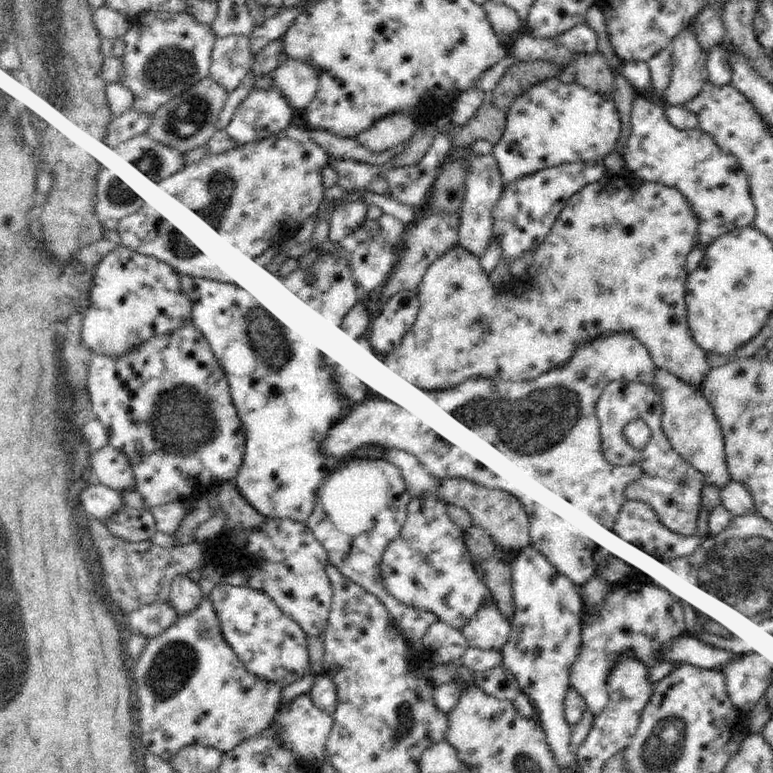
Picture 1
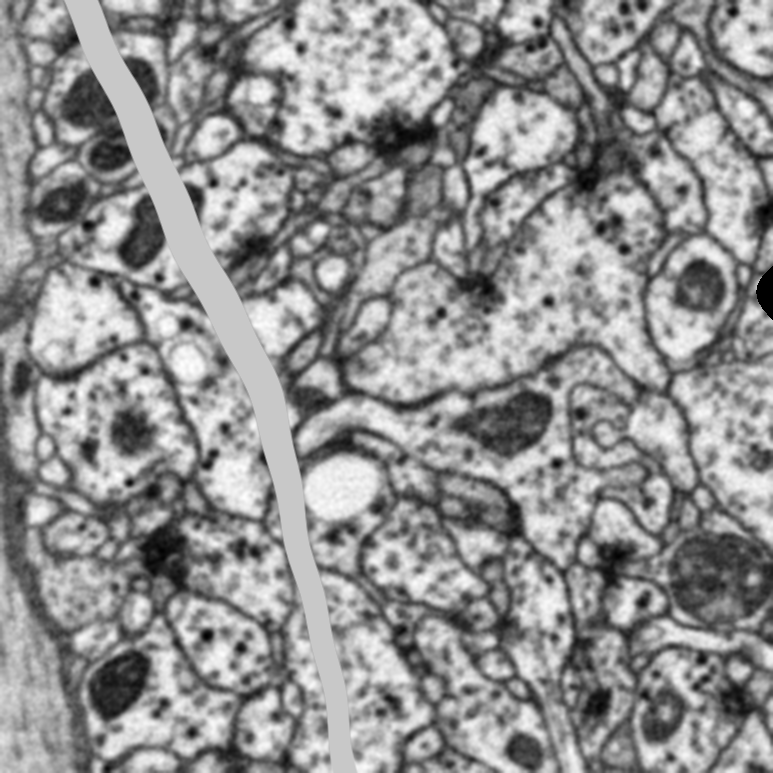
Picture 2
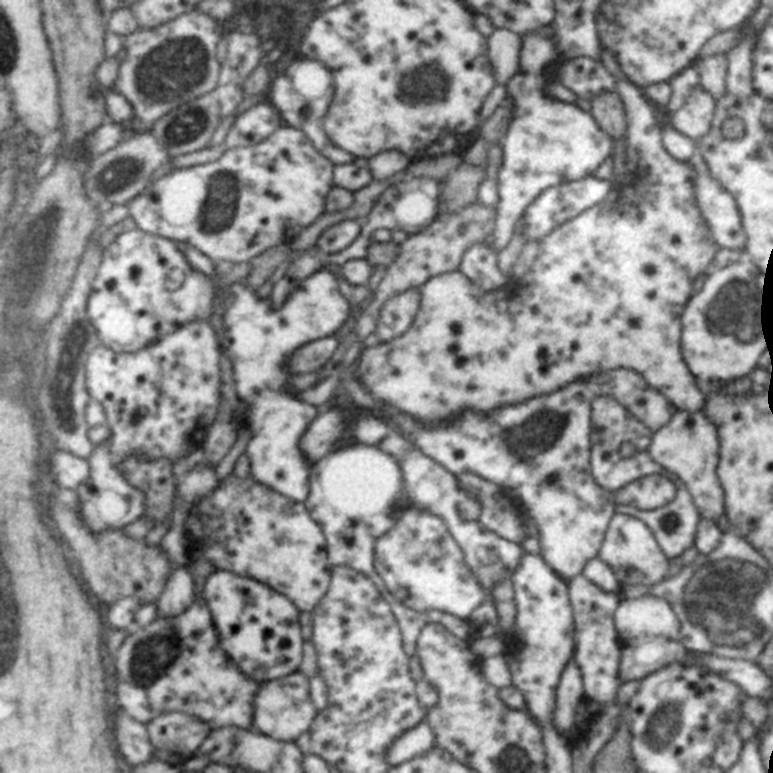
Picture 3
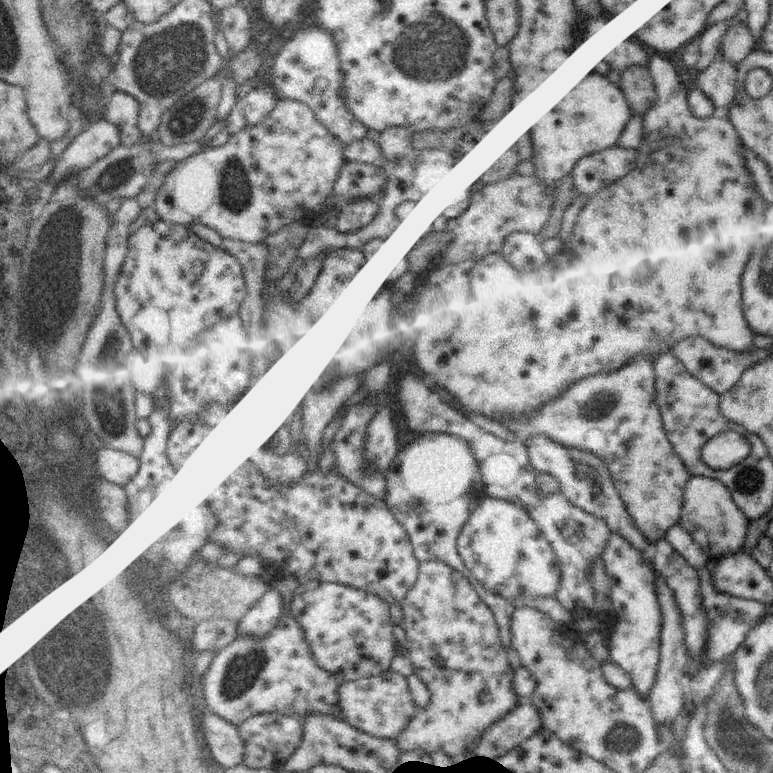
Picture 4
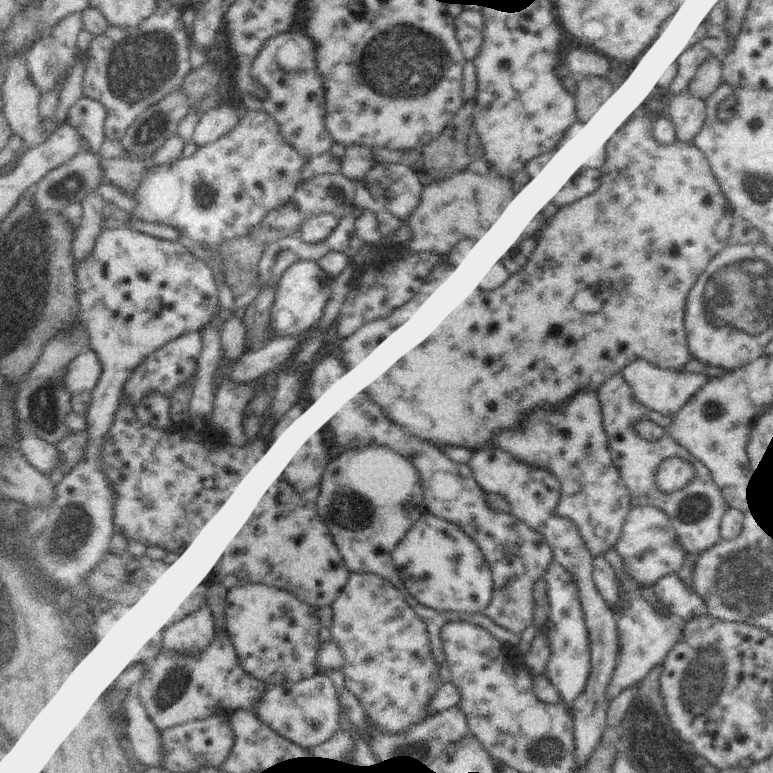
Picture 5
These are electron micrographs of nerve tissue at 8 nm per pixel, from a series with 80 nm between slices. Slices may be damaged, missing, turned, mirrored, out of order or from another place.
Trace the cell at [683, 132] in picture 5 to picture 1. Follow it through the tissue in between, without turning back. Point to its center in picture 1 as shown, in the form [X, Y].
[689, 64]

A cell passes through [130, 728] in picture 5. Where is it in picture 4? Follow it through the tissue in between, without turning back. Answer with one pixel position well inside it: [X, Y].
[224, 741]

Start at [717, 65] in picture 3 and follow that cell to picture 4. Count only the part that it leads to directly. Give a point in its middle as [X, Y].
[738, 43]

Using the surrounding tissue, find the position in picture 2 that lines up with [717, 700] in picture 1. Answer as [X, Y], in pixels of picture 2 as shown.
[708, 682]

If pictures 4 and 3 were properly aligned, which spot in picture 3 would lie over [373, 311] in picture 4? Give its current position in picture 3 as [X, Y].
[325, 317]

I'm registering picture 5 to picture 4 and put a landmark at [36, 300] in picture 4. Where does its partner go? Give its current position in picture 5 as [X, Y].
[0, 297]

